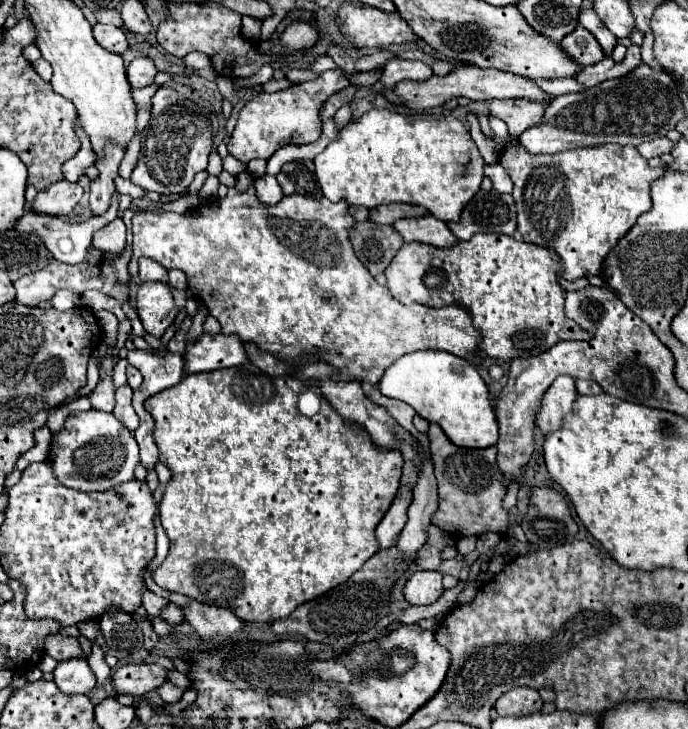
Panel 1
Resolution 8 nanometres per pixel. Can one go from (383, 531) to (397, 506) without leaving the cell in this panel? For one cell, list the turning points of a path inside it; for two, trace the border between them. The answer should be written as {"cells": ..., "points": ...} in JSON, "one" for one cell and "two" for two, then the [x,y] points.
{"cells":"one","points":[[386,525]]}

